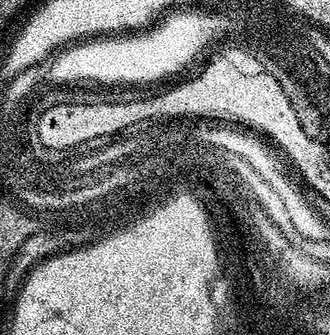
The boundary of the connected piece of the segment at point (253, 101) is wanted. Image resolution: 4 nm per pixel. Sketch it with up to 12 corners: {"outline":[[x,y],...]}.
{"outline":[[208,68],[138,102],[48,104],[40,139],[69,149],[150,114],[233,120],[294,152],[298,116],[261,73]]}

